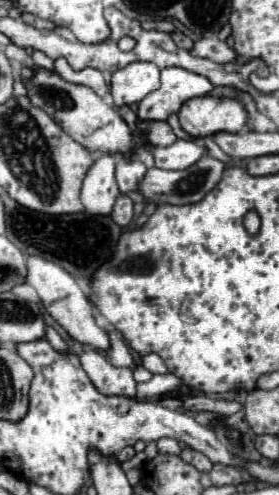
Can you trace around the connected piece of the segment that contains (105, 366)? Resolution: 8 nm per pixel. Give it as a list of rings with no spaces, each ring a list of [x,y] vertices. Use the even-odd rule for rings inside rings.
[[[97,350],[83,352],[81,366],[87,372],[89,380],[95,384],[95,388],[105,396],[127,396],[127,398],[135,396],[133,370],[109,364],[109,360],[101,352]]]

